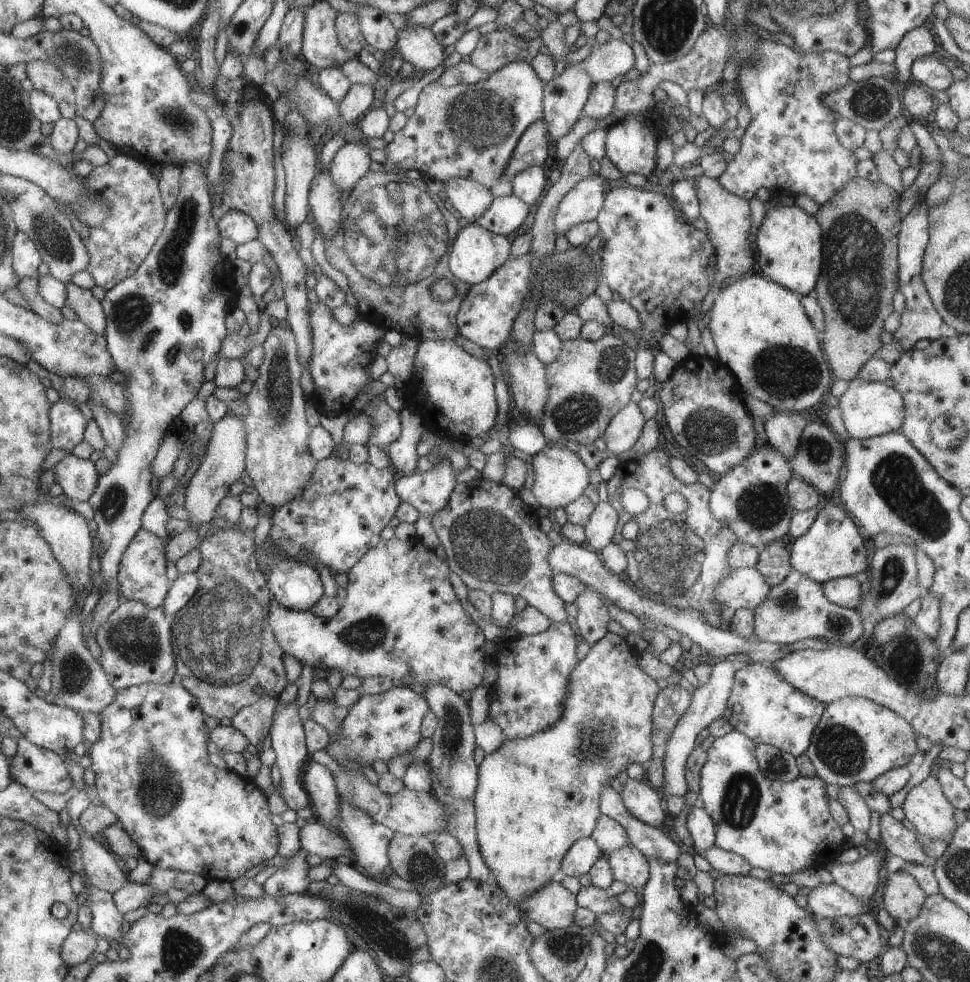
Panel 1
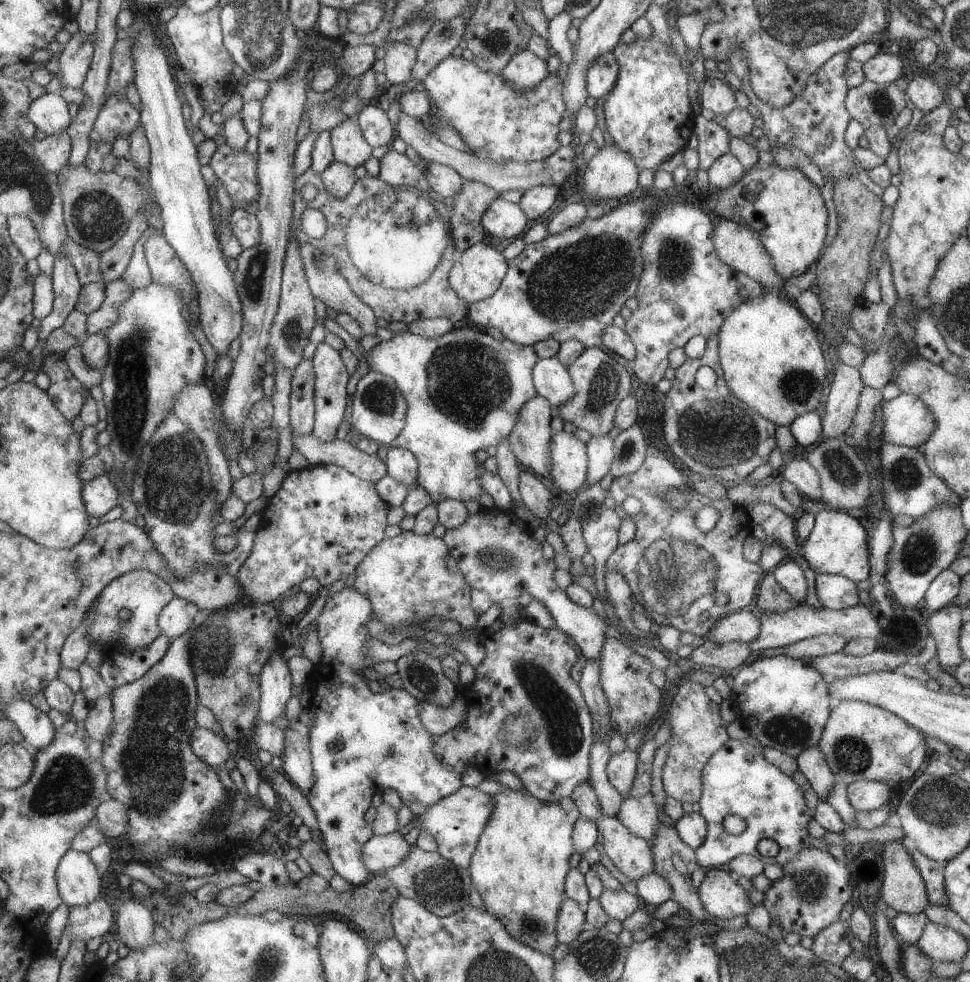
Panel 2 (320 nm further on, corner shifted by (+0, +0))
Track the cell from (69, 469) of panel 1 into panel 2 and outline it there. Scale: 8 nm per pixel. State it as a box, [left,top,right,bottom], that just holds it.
[81,475,118,518]

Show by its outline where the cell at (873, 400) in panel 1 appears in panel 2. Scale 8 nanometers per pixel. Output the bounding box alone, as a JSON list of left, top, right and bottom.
[882,393,936,448]

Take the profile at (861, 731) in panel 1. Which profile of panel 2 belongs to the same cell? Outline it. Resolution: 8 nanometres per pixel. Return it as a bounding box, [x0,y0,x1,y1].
[817,701,926,785]

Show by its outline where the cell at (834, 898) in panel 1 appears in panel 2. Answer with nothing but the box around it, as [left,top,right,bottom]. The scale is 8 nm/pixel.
[761,847,851,938]

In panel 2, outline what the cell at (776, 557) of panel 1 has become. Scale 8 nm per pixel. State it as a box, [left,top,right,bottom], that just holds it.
[755,572,799,613]

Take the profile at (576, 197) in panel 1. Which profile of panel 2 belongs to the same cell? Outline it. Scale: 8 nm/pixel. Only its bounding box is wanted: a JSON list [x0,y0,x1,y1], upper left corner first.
[578,143,638,200]

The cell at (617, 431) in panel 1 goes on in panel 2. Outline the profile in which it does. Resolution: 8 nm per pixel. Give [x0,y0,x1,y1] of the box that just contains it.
[584,435,613,486]

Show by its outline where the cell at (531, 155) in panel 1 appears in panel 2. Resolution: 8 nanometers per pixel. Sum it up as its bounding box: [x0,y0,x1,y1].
[446,181,499,253]

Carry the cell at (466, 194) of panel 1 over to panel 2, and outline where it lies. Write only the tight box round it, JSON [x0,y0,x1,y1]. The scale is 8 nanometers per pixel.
[425,162,464,198]

